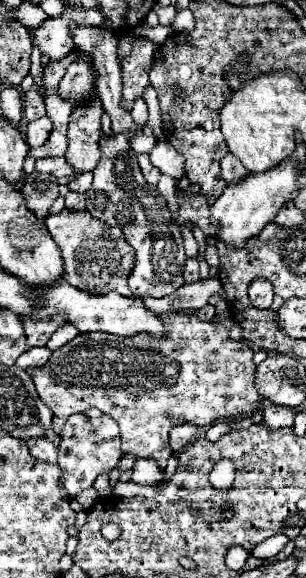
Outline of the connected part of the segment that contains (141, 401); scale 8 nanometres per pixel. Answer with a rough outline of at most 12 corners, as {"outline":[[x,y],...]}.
{"outline":[[168,313],[168,337],[80,333],[26,369],[52,427],[96,407],[122,451],[254,415],[252,347]]}

